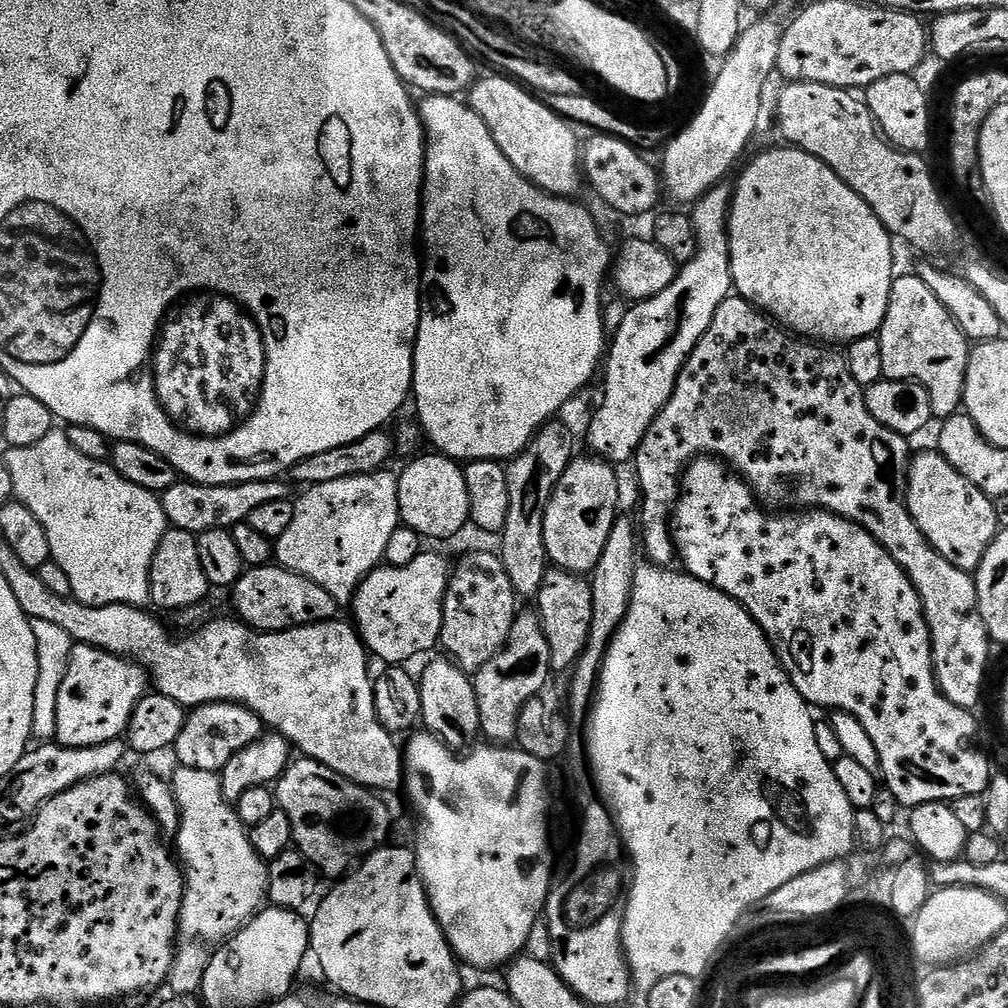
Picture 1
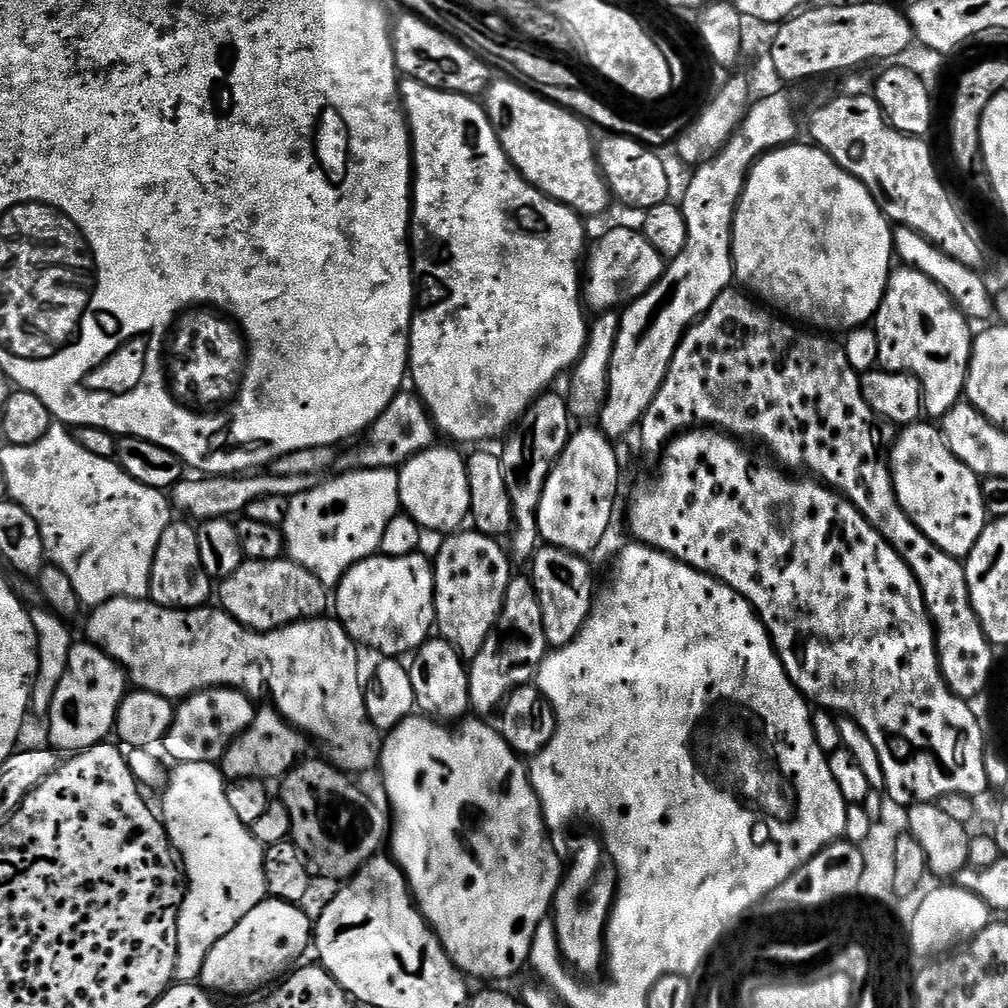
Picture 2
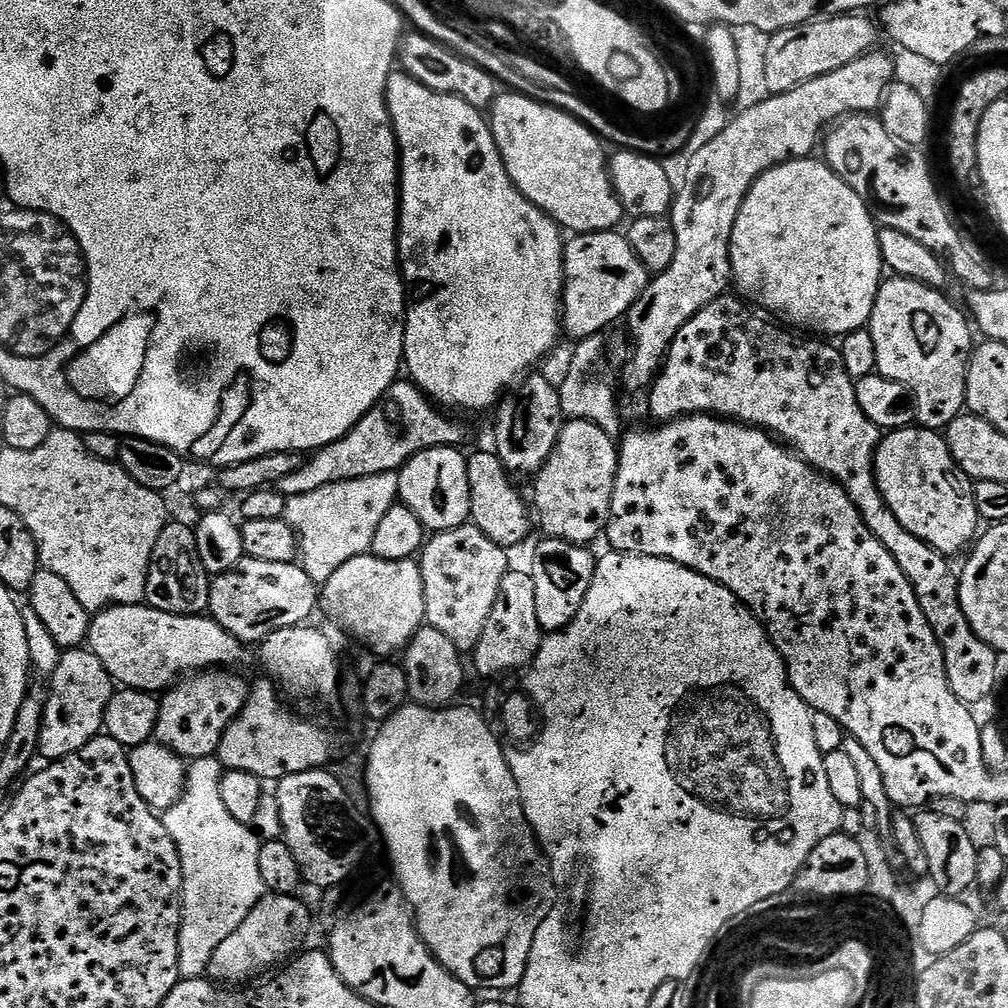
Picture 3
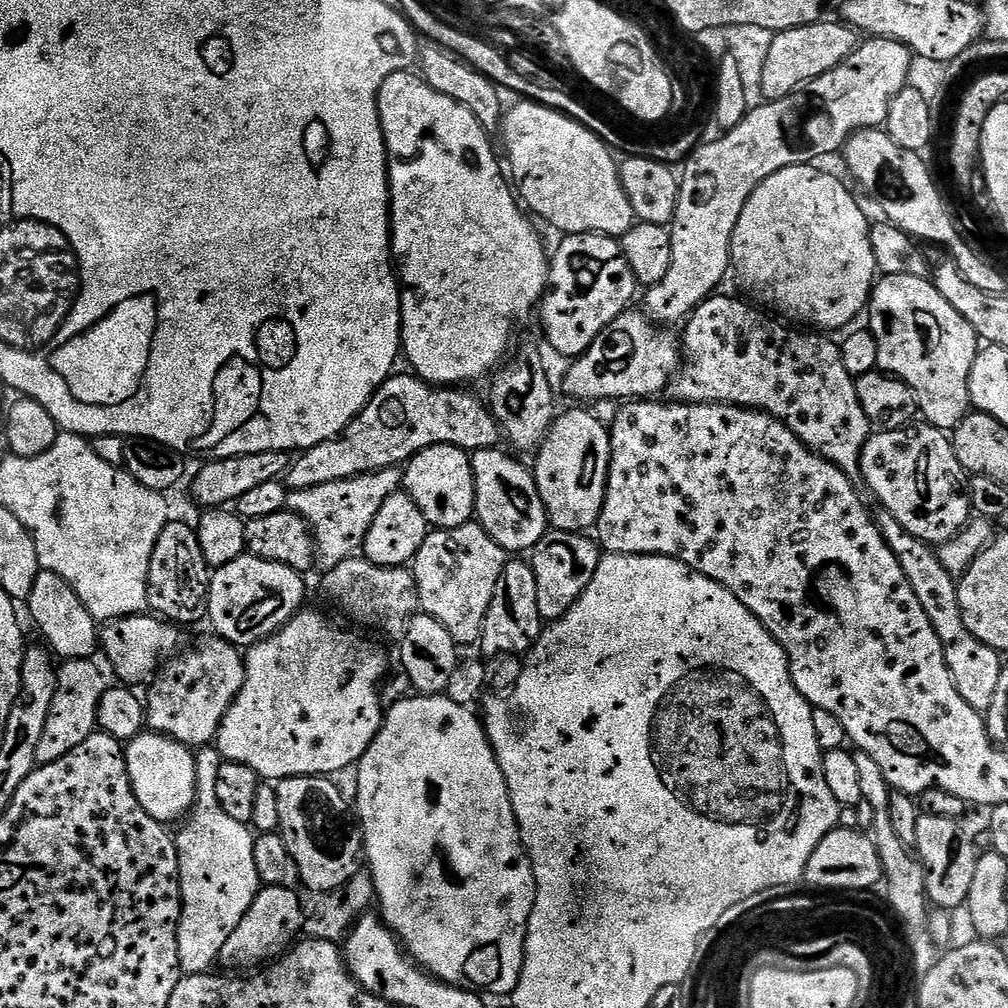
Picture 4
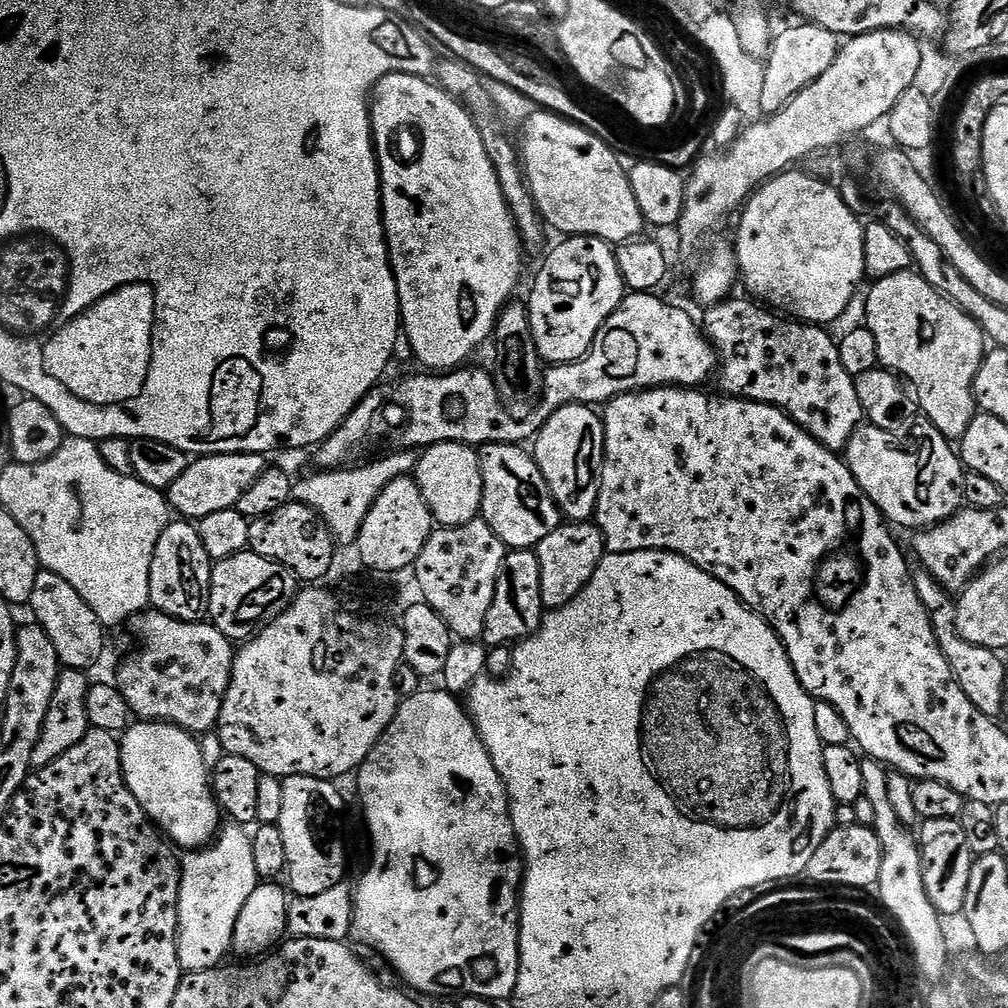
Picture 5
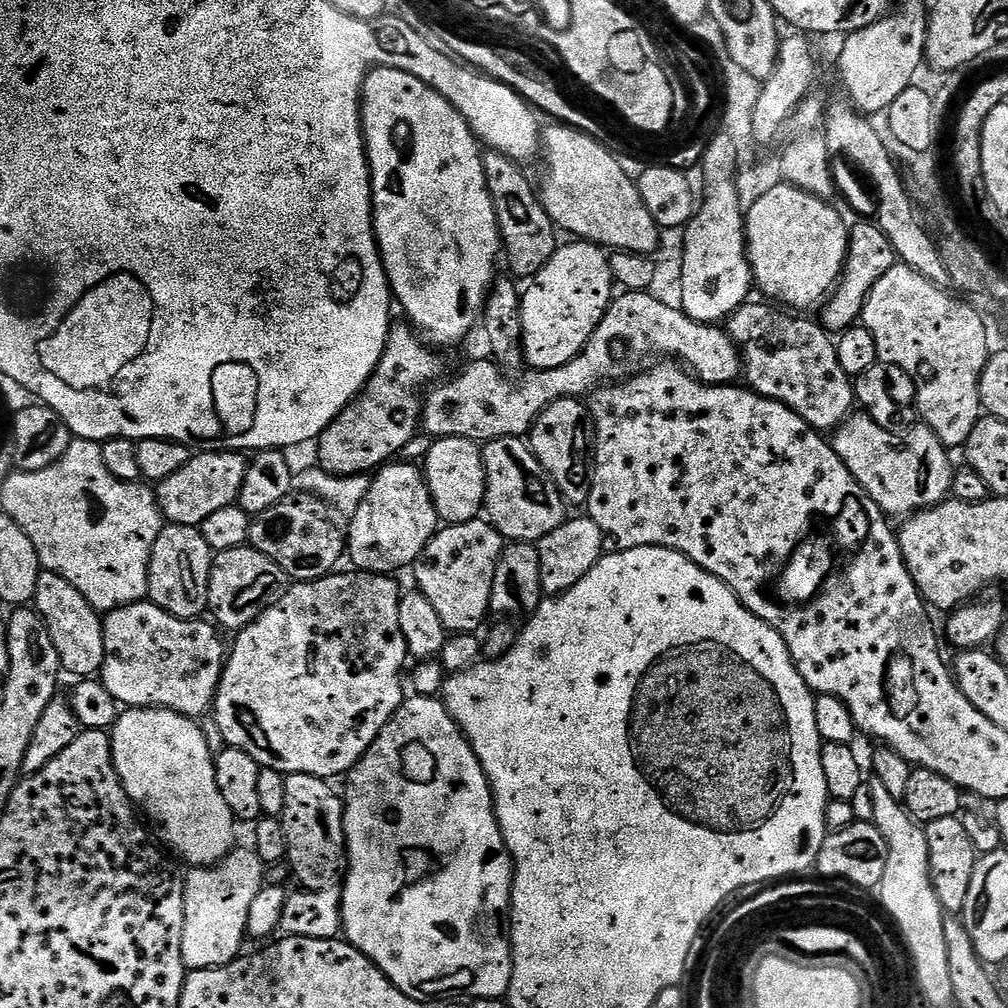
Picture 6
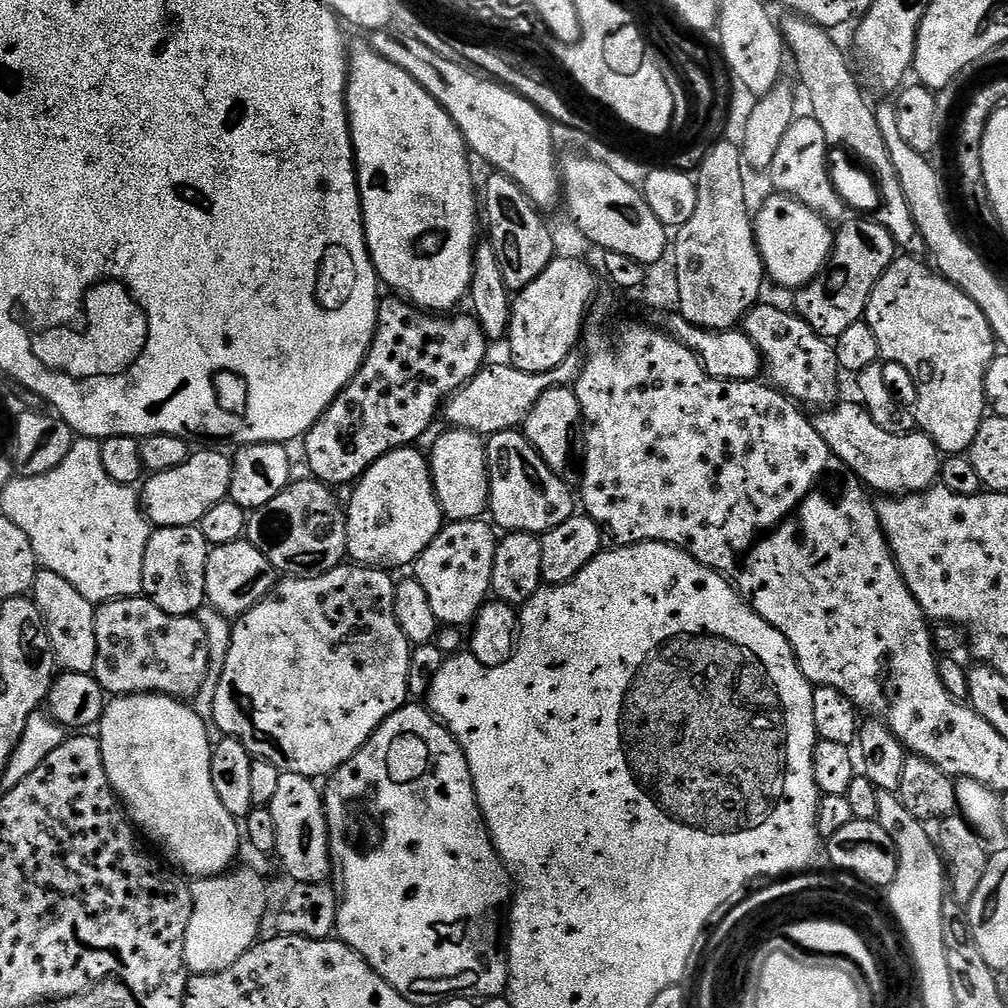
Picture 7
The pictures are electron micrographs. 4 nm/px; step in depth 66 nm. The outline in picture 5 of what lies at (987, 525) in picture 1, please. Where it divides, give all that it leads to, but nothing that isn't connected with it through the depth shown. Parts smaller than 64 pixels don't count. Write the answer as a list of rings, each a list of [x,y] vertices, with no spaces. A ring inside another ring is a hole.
[[[865,423],[848,443],[846,463],[870,502],[893,525],[901,524],[911,530],[933,528],[950,519],[964,504],[966,469],[957,449],[933,424],[921,423],[899,436]]]

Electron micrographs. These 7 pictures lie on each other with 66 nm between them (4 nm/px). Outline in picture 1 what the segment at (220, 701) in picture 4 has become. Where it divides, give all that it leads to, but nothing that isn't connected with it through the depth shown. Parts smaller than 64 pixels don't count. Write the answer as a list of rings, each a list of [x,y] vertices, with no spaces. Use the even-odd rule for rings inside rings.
[[[203,704],[191,709],[185,715],[182,734],[178,734],[174,745],[176,752],[176,764],[181,768],[193,768],[194,770],[206,770],[207,772],[220,773],[238,754],[238,750],[246,750],[250,742],[254,742],[259,736],[265,735],[266,725],[258,714],[254,714],[246,706],[241,704]]]

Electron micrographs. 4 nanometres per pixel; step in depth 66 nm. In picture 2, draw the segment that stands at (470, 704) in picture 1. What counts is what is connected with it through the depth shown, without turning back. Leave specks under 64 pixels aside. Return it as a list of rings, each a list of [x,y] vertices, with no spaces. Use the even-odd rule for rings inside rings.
[[[429,638],[417,649],[410,660],[408,669],[413,683],[416,708],[425,716],[441,722],[460,722],[470,712],[470,690],[468,669],[464,657],[457,654],[442,638]]]

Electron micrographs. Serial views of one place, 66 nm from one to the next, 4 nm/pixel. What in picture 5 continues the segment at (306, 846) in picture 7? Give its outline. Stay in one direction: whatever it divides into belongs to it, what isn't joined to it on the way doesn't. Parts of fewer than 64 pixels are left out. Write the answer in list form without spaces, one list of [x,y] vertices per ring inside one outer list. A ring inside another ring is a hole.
[[[285,776],[282,786],[282,818],[278,827],[282,830],[282,843],[286,846],[287,883],[296,896],[313,896],[349,879],[348,867],[352,864],[352,828],[348,825],[348,808],[344,796],[330,780],[319,780],[313,776]]]

